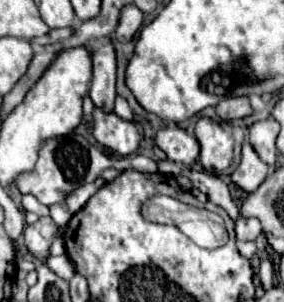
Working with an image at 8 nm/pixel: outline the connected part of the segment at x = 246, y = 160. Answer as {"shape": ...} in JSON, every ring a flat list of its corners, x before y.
{"shape":[[245,141,243,143,243,155,241,155,241,163,239,167,233,171,231,175,231,181,243,189,245,193,253,193,261,183,263,179,267,177,267,165,255,155,255,149]]}

